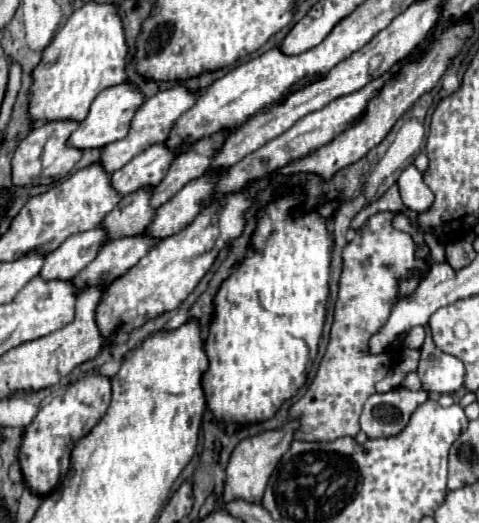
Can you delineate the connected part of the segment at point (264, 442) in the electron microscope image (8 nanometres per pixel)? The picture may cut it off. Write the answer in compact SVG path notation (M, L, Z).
M290 419L288 423L284 423L278 429L270 429L270 431L262 431L254 437L246 437L238 443L238 447L234 449L230 463L226 467L226 483L224 483L224 501L228 499L248 499L248 501L260 501L264 495L264 487L274 471L274 467L278 465L280 457L290 449L290 443L294 441L294 433L298 431L298 421Z

